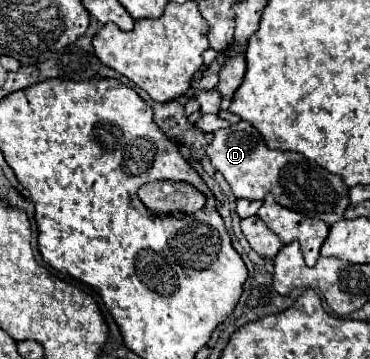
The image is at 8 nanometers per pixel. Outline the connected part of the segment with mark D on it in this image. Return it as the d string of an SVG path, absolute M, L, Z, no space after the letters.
M238 121L228 129L214 133L214 141L206 147L206 153L238 199L244 197L250 201L264 201L266 193L272 193L282 207L298 211L310 219L322 219L328 225L344 219L344 211L350 205L348 187L338 175L328 173L302 153L268 149L262 135L246 121Z

